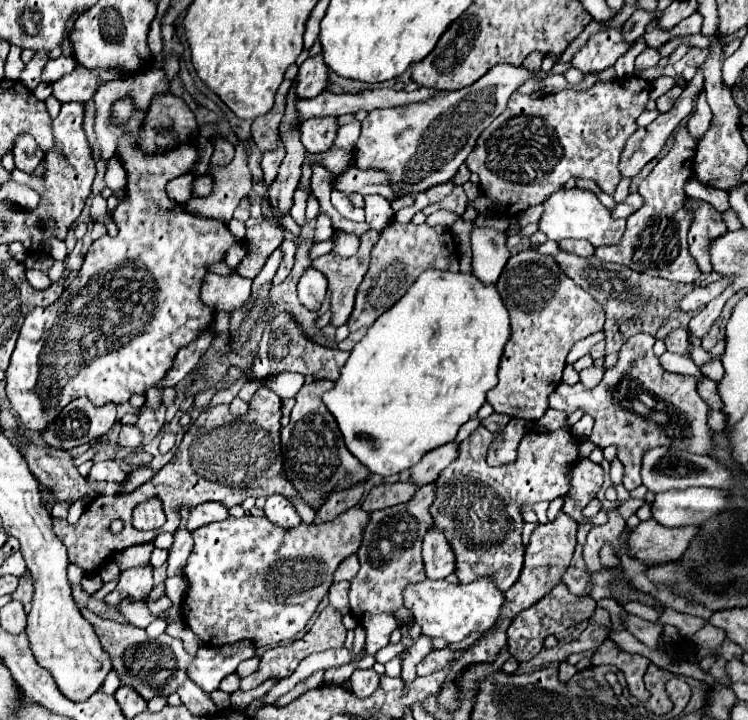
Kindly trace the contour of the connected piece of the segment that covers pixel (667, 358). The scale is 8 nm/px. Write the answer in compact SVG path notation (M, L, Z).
M666 352L662 358L659 358L659 362L664 370L668 370L670 373L680 373L685 375L691 375L698 380L706 378L700 368L686 356L678 356L678 354L670 354Z

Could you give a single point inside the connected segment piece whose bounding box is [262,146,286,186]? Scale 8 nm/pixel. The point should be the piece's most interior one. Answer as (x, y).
(271, 161)

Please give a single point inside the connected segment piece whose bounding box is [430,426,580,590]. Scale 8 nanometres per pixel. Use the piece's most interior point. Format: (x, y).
(479, 509)

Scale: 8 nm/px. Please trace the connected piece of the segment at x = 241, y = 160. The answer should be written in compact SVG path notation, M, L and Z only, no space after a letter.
M238 140L236 156L228 166L208 166L214 178L214 192L206 198L192 198L186 206L206 218L218 218L222 222L232 220L232 212L238 202L252 190L252 174L248 170L248 146L246 140Z

